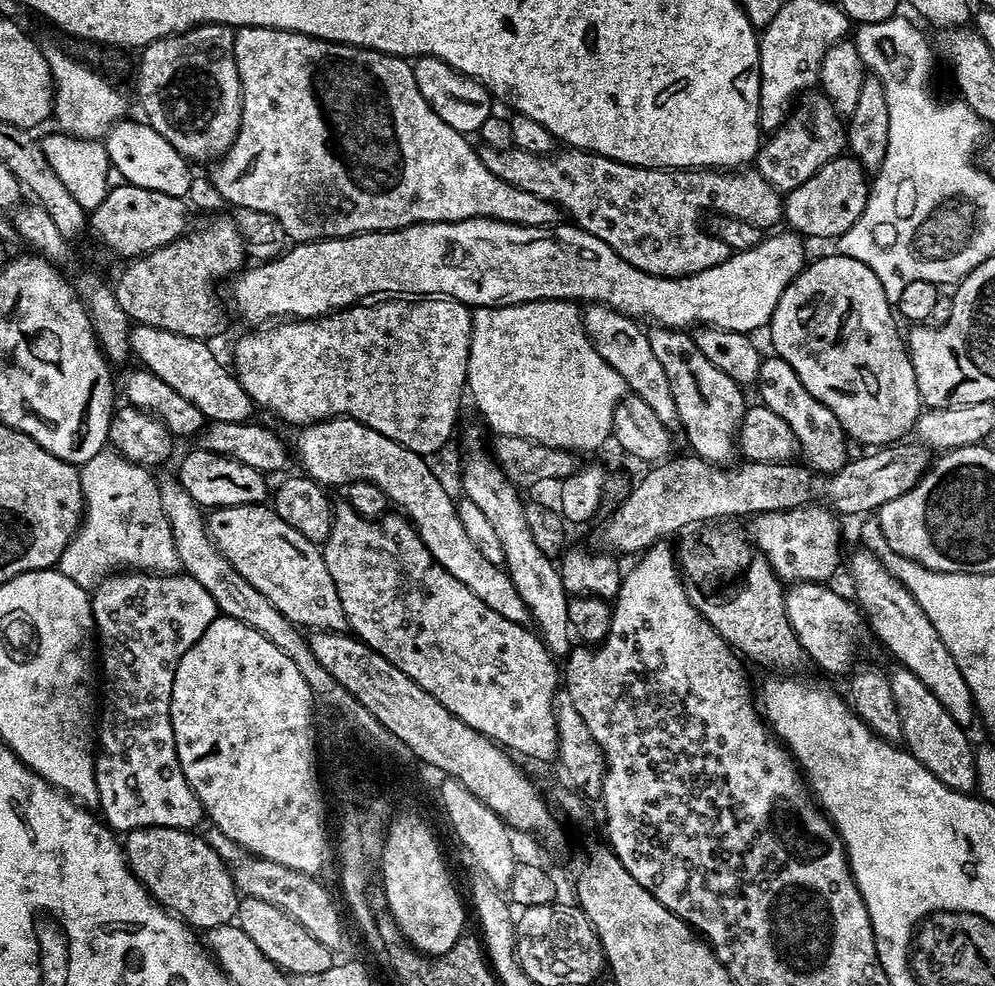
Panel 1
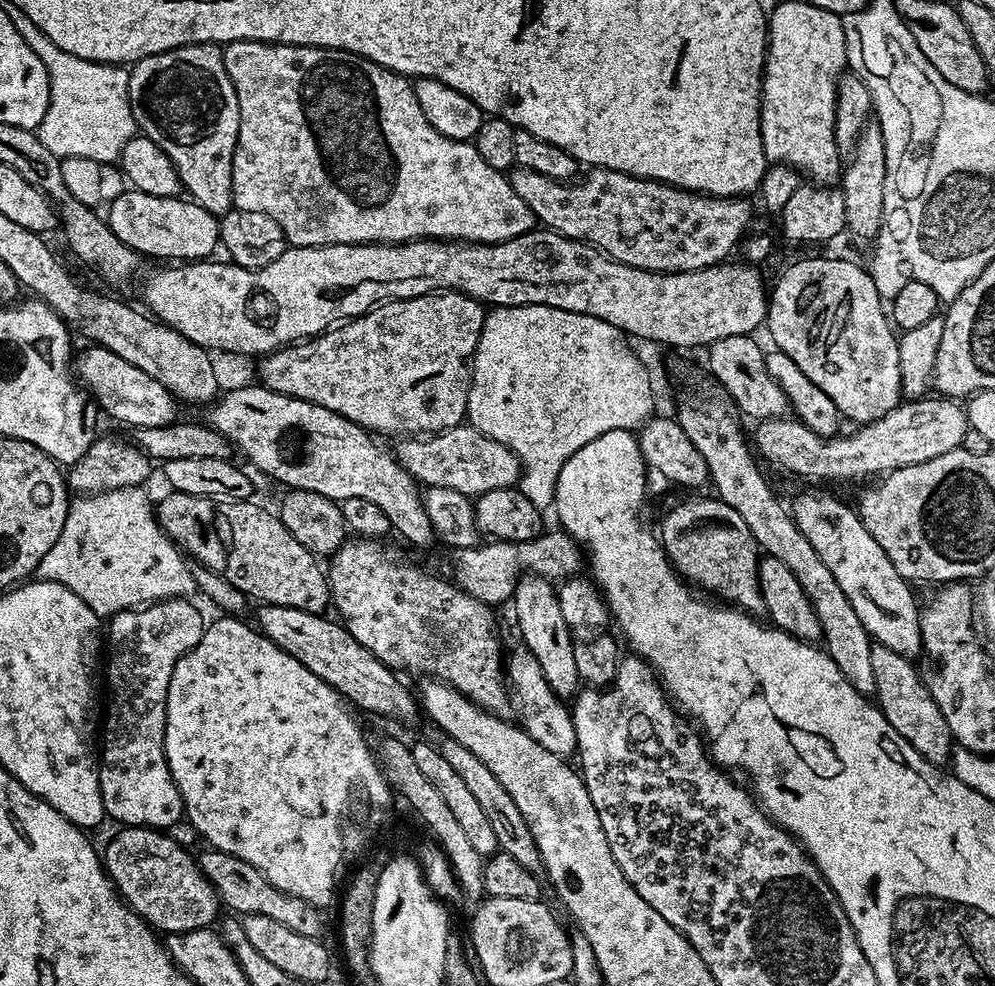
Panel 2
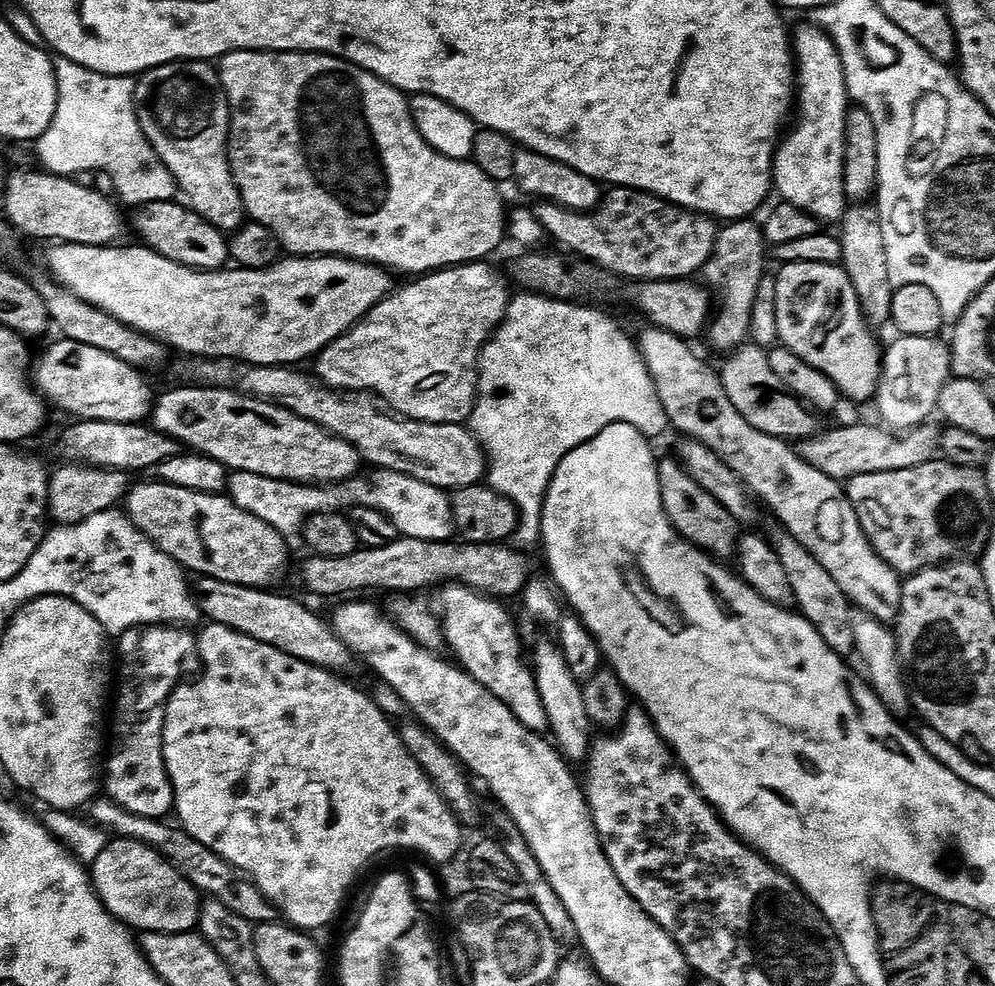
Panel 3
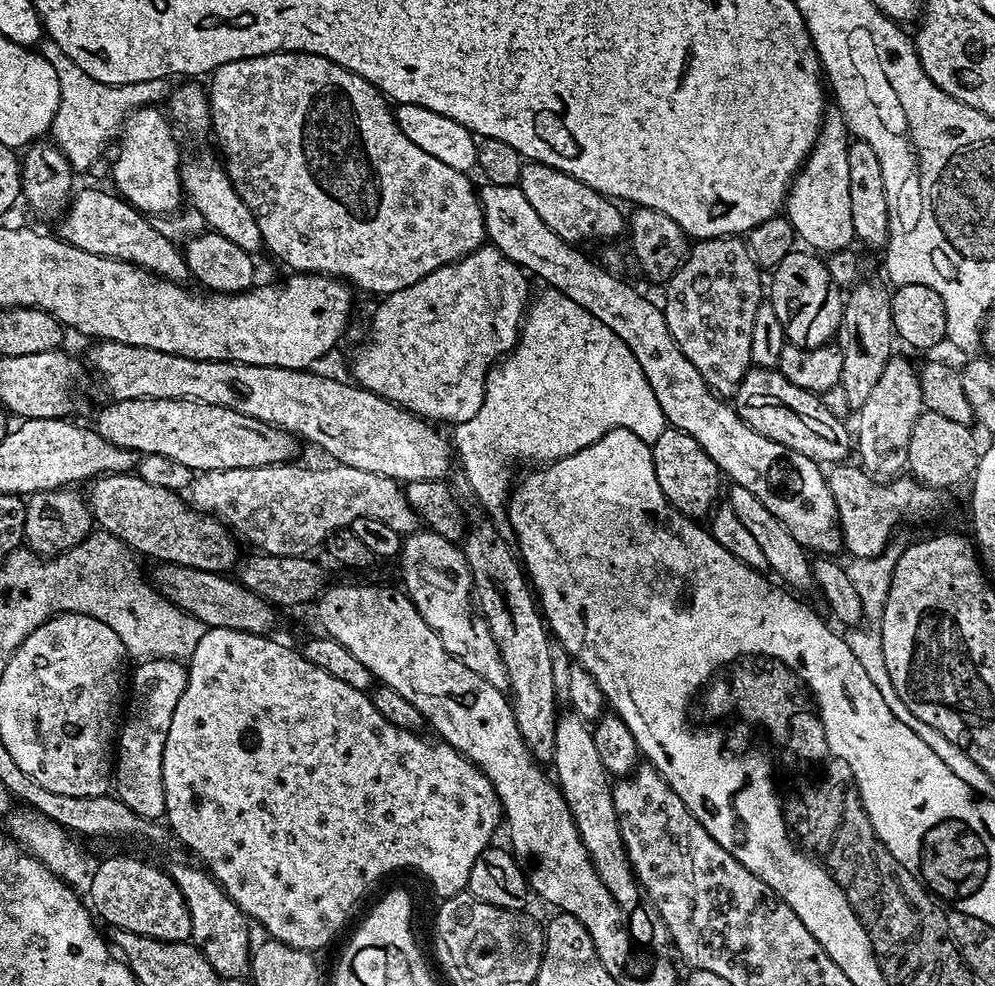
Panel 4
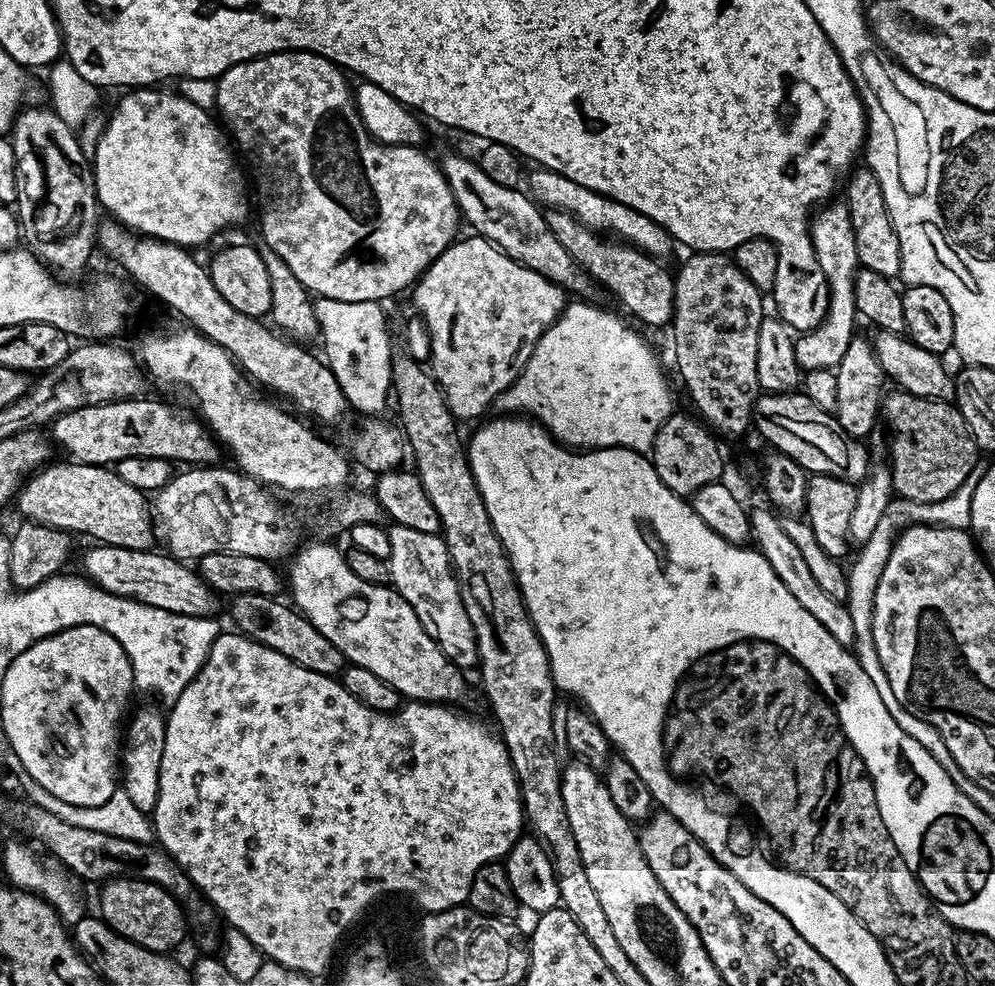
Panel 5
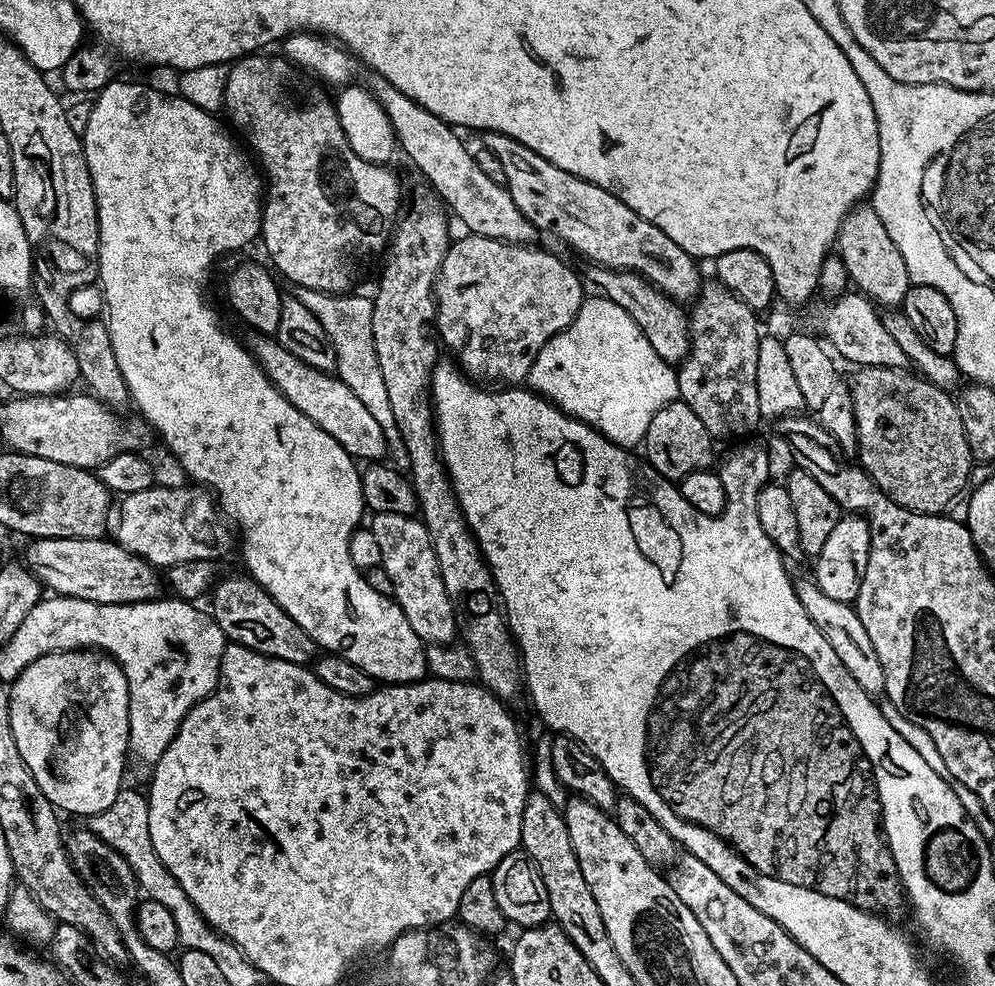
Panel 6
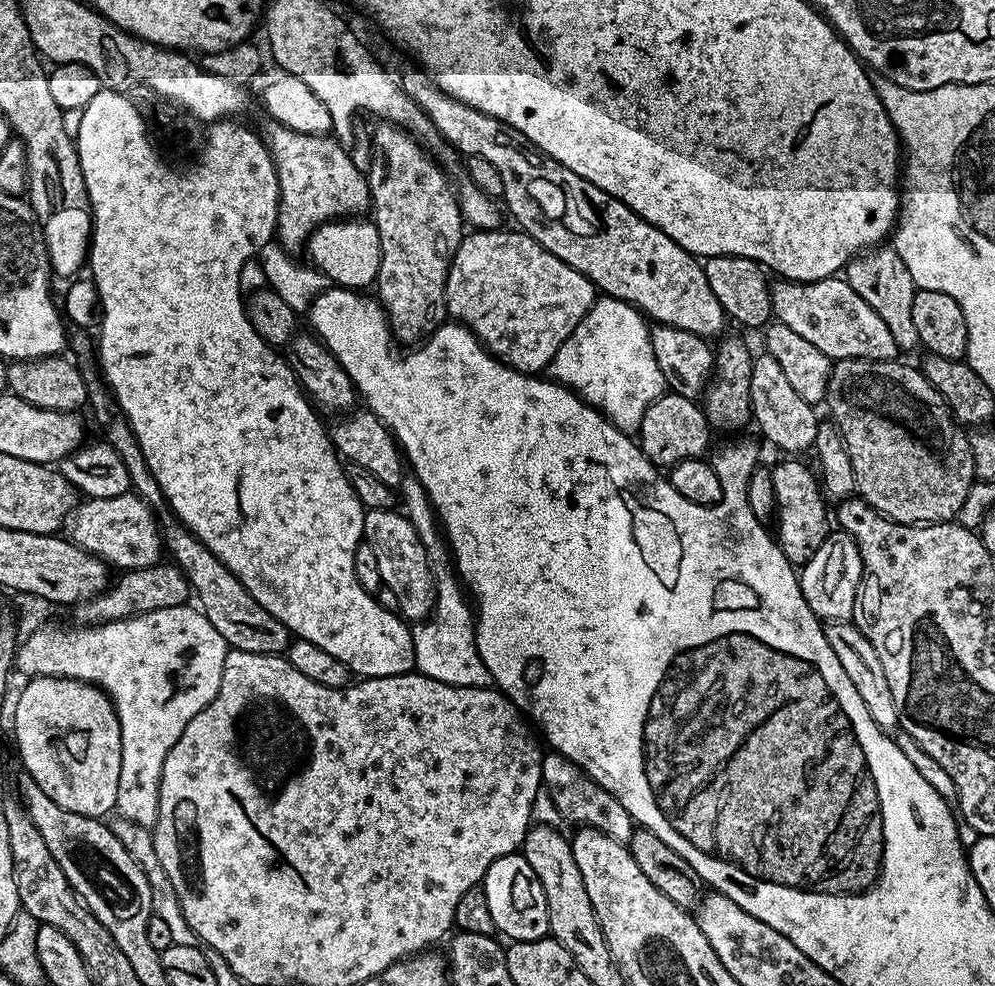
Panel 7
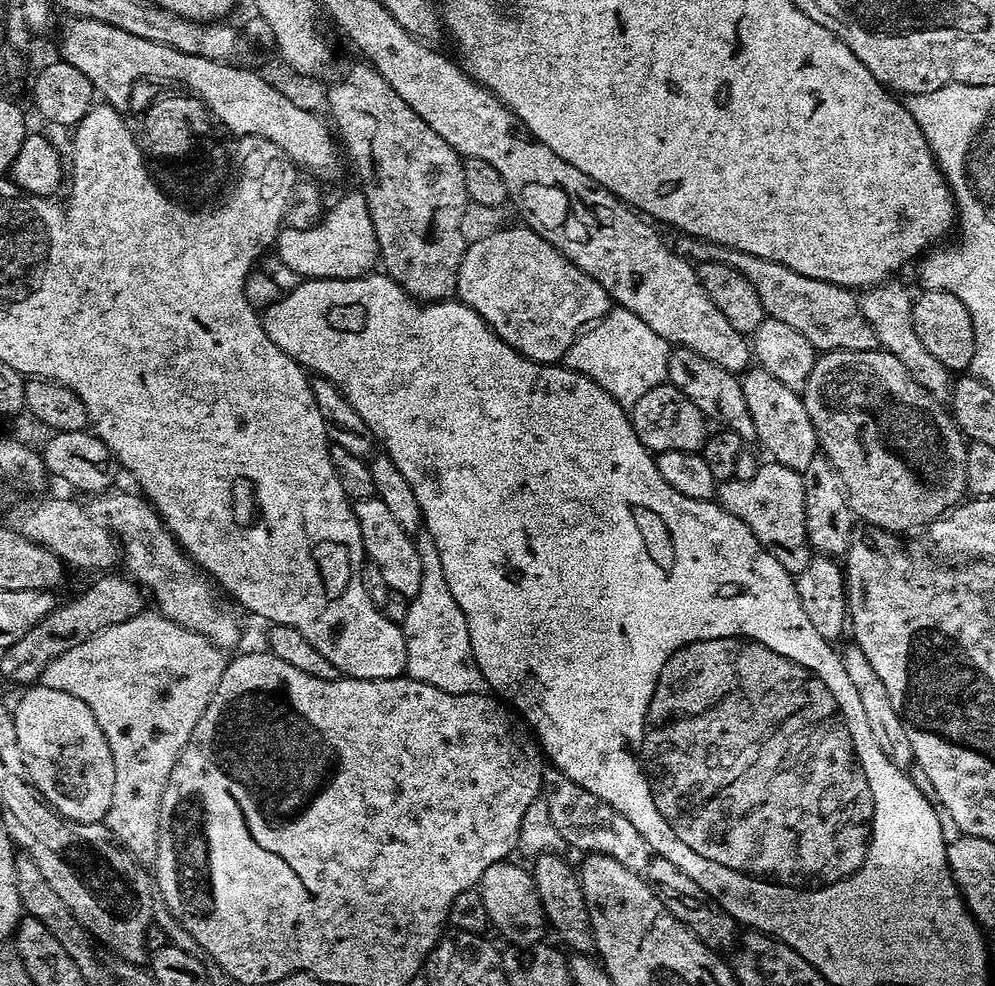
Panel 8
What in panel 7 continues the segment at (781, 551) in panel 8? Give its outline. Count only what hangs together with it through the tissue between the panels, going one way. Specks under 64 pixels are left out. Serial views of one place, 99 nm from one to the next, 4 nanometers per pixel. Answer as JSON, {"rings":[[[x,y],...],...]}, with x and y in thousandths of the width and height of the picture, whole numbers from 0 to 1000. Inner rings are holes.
{"rings":[[[788,465],[785,471],[777,470],[776,506],[778,508],[778,543],[784,557],[798,574],[806,574],[826,554],[834,539],[834,515],[821,484],[804,465]]]}

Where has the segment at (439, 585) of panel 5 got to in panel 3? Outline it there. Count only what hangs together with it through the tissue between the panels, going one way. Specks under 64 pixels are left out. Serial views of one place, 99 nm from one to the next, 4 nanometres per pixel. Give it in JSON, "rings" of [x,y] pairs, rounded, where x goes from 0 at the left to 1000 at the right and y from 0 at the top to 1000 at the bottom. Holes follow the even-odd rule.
{"rings":[[[447,591],[439,595],[436,620],[442,626],[442,636],[446,638],[449,656],[454,656],[453,664],[457,672],[472,683],[496,708],[505,708],[509,716],[535,742],[546,743],[551,737],[549,720],[545,720],[545,708],[541,708],[539,688],[529,661],[523,658],[523,645],[515,625],[506,617],[502,608],[488,604],[469,592]]]}

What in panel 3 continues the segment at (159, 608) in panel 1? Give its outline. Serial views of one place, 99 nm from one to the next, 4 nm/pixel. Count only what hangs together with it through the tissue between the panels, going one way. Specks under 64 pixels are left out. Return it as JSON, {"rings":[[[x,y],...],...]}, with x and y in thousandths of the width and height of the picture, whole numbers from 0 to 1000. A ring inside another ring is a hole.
{"rings":[[[142,633],[139,637],[128,637],[127,640],[120,642],[118,649],[121,650],[116,650],[115,653],[119,676],[115,682],[115,713],[111,718],[111,754],[108,756],[107,770],[103,775],[103,799],[107,807],[119,817],[135,826],[145,827],[147,830],[165,830],[174,823],[173,794],[169,791],[163,761],[163,736],[169,706],[182,689],[181,676],[184,675],[185,668],[189,664],[197,661],[194,642],[189,641],[192,640],[188,636],[175,633]]]}

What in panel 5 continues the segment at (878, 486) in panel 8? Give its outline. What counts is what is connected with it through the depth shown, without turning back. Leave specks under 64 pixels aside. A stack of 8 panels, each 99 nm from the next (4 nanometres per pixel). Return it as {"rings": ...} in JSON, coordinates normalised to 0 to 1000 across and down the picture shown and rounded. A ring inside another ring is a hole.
{"rings":[[[896,396],[891,402],[892,399],[886,406],[886,426],[887,429],[888,426],[892,429],[892,434],[896,437],[896,451],[893,452],[892,458],[896,461],[894,474],[899,502],[906,507],[943,509],[955,501],[965,499],[977,479],[977,474],[981,471],[983,455],[960,409],[923,404],[908,396]]]}

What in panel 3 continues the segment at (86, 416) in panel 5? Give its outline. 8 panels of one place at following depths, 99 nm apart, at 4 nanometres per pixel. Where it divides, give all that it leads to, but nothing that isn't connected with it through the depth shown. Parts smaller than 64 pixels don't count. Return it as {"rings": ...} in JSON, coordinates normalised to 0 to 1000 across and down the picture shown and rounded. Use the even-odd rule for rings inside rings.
{"rings":[[[192,387],[186,388],[185,394],[169,394],[165,399],[156,403],[151,419],[152,433],[158,434],[163,440],[175,444],[178,451],[186,455],[199,458],[223,469],[226,475],[239,479],[250,479],[251,481],[263,481],[267,485],[283,485],[284,487],[294,487],[301,491],[338,491],[341,487],[352,487],[363,478],[364,463],[362,457],[352,448],[348,448],[344,443],[337,442],[335,438],[329,438],[323,430],[312,428],[283,412],[273,410],[270,406],[261,406],[258,402],[248,401],[240,396],[234,396],[229,391],[202,391]]]}

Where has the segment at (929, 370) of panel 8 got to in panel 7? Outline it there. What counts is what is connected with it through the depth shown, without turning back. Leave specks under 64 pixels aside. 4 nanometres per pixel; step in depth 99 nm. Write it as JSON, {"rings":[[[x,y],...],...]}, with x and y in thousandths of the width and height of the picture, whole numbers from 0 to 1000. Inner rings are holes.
{"rings":[[[881,249],[863,260],[856,261],[852,265],[850,283],[862,298],[862,302],[866,302],[866,306],[871,306],[874,314],[878,314],[878,318],[882,318],[882,323],[890,327],[894,340],[897,341],[902,354],[906,358],[917,357],[920,353],[926,352],[923,335],[917,326],[919,298],[923,293],[919,282],[915,282],[915,274],[911,274],[911,266],[907,266],[899,251]]]}

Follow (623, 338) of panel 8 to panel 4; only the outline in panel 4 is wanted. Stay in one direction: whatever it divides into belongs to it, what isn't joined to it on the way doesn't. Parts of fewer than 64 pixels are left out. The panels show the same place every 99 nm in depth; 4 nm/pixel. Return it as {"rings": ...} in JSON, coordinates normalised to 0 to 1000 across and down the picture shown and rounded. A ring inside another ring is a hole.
{"rings":[[[548,291],[547,296],[538,297],[523,331],[523,343],[519,352],[490,376],[488,396],[480,420],[468,428],[457,431],[452,438],[452,449],[460,463],[460,471],[466,474],[466,487],[470,490],[478,507],[491,519],[492,529],[506,548],[518,549],[519,539],[511,527],[509,518],[511,504],[517,494],[515,482],[522,471],[550,473],[558,467],[577,462],[602,451],[610,438],[628,434],[652,452],[669,433],[665,412],[641,371],[641,363],[633,359],[629,347],[605,331],[593,314],[585,314],[577,302],[569,302],[559,292]]]}

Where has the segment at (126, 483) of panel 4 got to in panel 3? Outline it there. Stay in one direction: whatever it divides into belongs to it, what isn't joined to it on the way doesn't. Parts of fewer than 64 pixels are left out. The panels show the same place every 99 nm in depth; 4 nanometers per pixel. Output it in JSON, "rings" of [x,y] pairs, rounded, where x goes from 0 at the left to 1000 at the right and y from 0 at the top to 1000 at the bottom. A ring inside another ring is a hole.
{"rings":[[[152,485],[153,487],[145,487],[142,491],[134,490],[130,494],[127,502],[123,507],[123,515],[127,520],[129,527],[133,531],[139,533],[139,538],[143,538],[143,542],[147,542],[147,546],[151,546],[151,550],[155,550],[155,554],[159,554],[159,558],[163,558],[167,562],[171,562],[171,566],[175,566],[180,570],[182,576],[190,581],[204,582],[213,584],[216,588],[223,590],[235,590],[243,594],[251,594],[252,596],[269,596],[281,584],[281,579],[288,574],[289,568],[289,552],[286,541],[275,538],[269,529],[263,529],[263,525],[255,525],[255,521],[251,521],[247,517],[243,517],[236,509],[230,507],[228,502],[218,501],[216,499],[200,499],[199,497],[187,497],[187,493],[175,493],[174,491],[166,491],[160,485]]]}

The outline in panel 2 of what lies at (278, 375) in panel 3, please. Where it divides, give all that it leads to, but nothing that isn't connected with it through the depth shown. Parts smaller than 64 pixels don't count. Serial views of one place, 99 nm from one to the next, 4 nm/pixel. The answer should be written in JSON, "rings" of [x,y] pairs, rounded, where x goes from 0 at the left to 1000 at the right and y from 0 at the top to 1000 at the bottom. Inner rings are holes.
{"rings":[[[469,428],[425,444],[402,444],[397,450],[398,468],[430,495],[460,497],[460,501],[477,505],[488,501],[488,497],[505,497],[523,489],[525,476],[521,463],[505,448],[496,448],[496,444],[486,442]]]}

